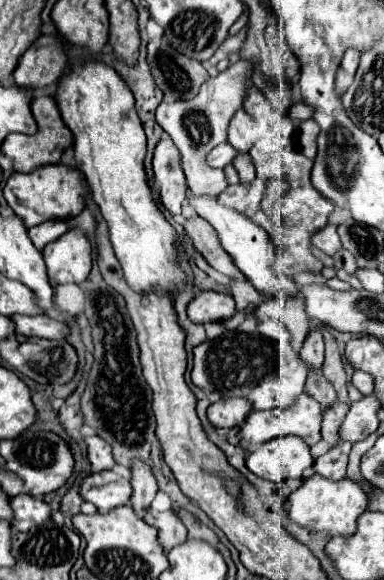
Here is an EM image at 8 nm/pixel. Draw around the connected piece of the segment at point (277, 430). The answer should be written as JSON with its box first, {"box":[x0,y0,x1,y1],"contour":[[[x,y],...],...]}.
{"box":[241,394,323,446],"contour":[[[301,394],[301,398],[295,402],[293,408],[287,408],[287,410],[273,408],[273,410],[263,410],[263,412],[253,410],[247,416],[245,426],[241,428],[241,436],[251,444],[263,444],[273,438],[293,434],[293,436],[301,436],[309,446],[313,446],[315,442],[321,440],[321,420],[323,420],[321,404],[315,398],[311,398],[309,394]]]}

